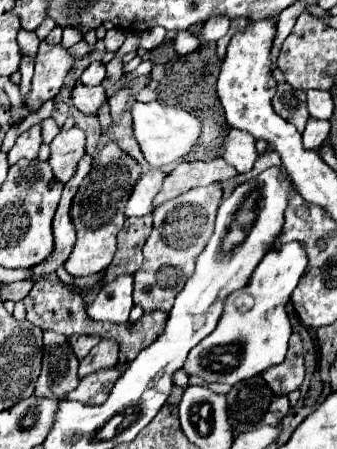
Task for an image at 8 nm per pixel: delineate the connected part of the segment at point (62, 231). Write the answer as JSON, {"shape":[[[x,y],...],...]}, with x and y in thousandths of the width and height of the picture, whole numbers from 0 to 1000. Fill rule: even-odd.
{"shape":[[[261,343],[243,347],[243,356],[231,361],[231,374],[226,374],[226,388],[190,410],[190,423],[184,423],[184,441],[178,441],[178,454],[172,454],[172,468],[166,468],[166,481],[160,481],[160,561],[154,570],[142,570],[131,584],[95,592],[95,610],[101,619],[119,619],[142,606],[166,606],[166,597],[178,588],[190,588],[220,552],[220,539],[226,539],[226,512],[220,512],[220,499],[208,490],[208,450],[237,414],[237,405],[249,401],[249,392],[267,383],[267,361],[273,352]]]}

